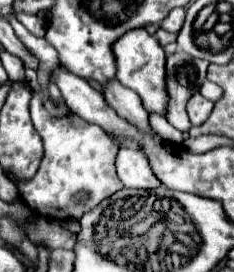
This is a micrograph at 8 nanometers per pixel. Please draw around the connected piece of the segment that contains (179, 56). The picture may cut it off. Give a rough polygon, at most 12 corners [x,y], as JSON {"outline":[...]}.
{"outline":[[181,50],[167,56],[167,122],[187,132],[187,100],[209,62]]}

